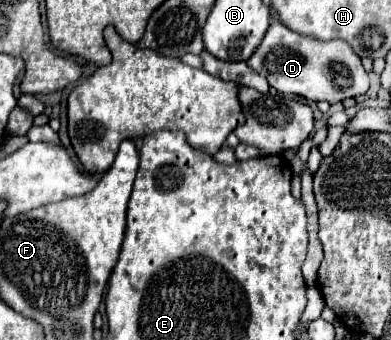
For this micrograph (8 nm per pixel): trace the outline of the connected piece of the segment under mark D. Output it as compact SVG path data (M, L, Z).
M273 19L261 45L247 63L251 69L267 77L269 85L279 93L301 95L309 101L327 101L333 105L347 97L357 97L369 89L369 77L361 65L361 59L343 39L317 41L303 37L277 19Z

